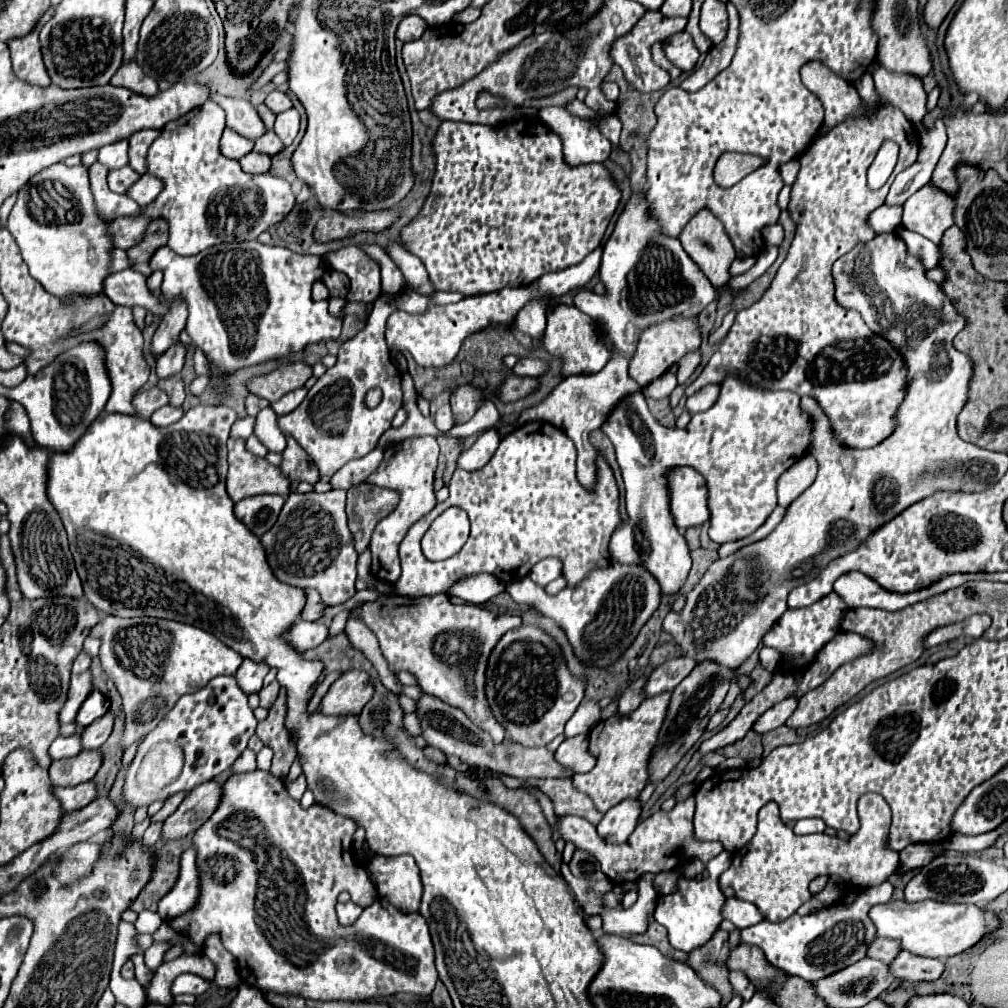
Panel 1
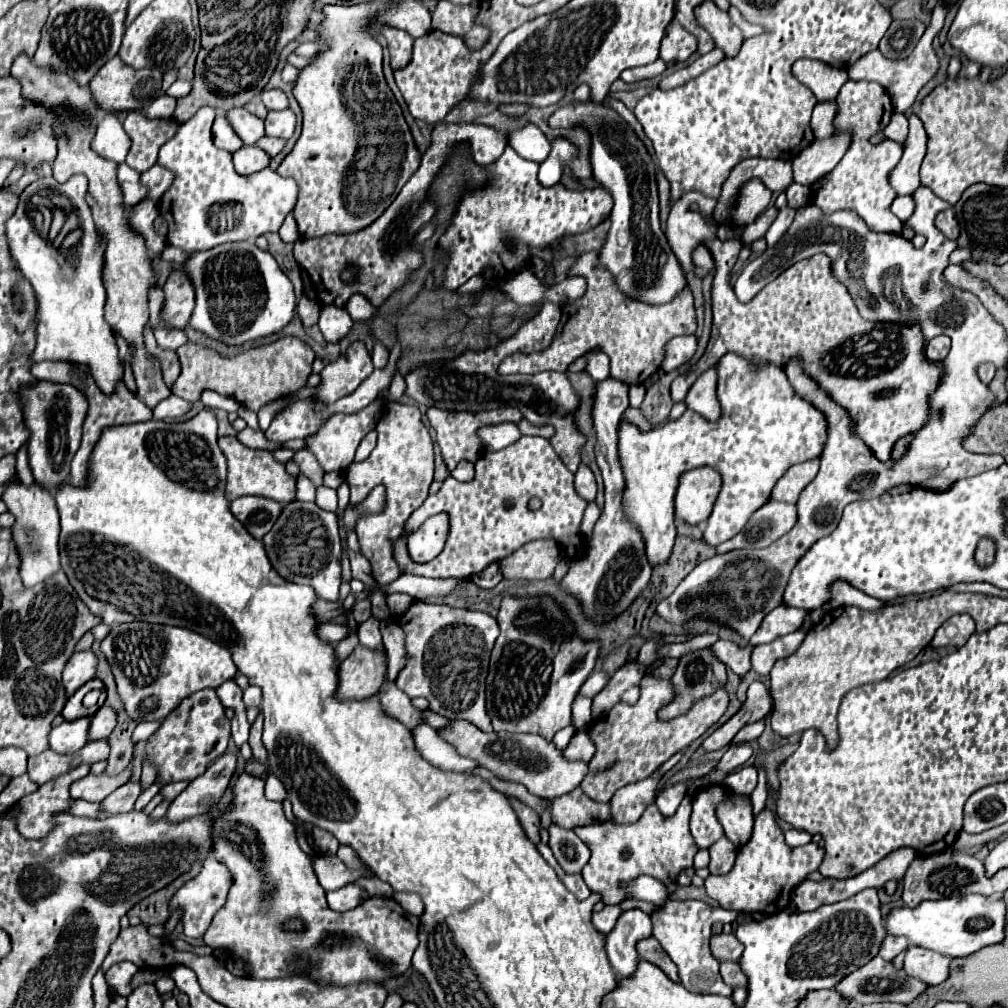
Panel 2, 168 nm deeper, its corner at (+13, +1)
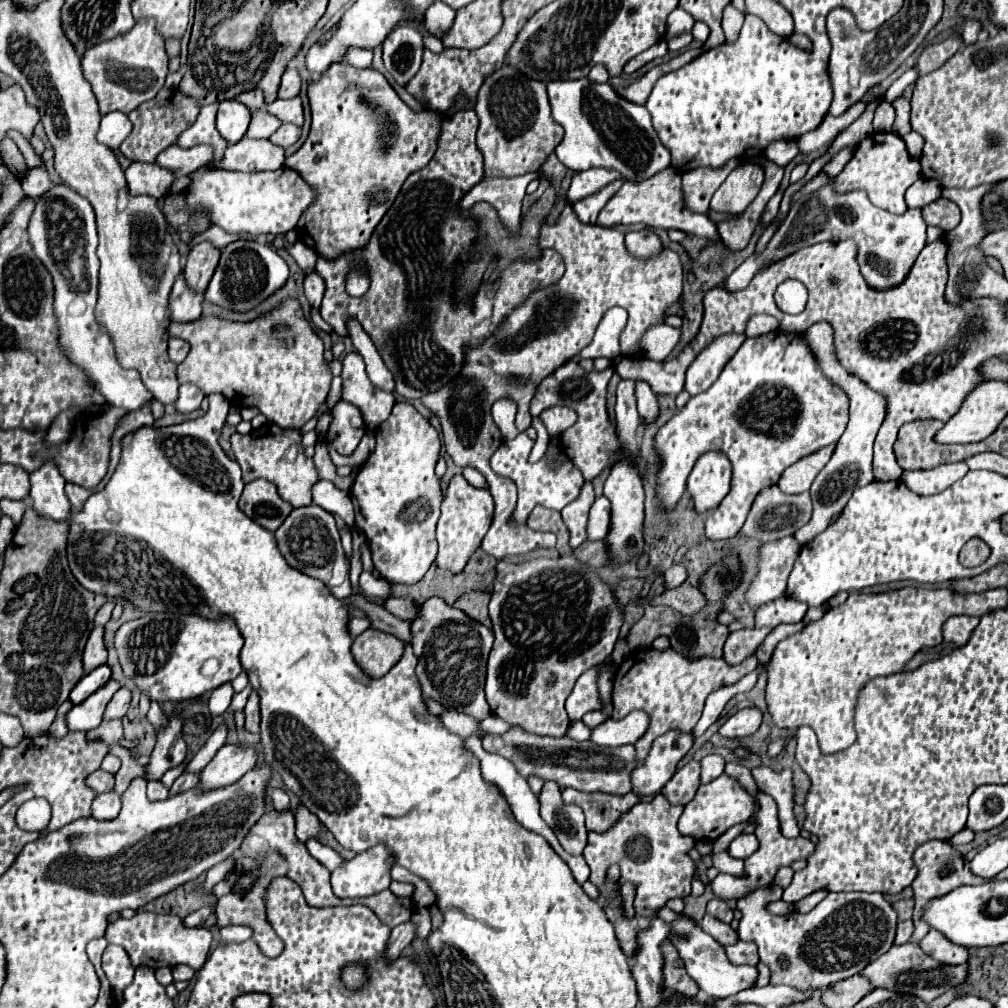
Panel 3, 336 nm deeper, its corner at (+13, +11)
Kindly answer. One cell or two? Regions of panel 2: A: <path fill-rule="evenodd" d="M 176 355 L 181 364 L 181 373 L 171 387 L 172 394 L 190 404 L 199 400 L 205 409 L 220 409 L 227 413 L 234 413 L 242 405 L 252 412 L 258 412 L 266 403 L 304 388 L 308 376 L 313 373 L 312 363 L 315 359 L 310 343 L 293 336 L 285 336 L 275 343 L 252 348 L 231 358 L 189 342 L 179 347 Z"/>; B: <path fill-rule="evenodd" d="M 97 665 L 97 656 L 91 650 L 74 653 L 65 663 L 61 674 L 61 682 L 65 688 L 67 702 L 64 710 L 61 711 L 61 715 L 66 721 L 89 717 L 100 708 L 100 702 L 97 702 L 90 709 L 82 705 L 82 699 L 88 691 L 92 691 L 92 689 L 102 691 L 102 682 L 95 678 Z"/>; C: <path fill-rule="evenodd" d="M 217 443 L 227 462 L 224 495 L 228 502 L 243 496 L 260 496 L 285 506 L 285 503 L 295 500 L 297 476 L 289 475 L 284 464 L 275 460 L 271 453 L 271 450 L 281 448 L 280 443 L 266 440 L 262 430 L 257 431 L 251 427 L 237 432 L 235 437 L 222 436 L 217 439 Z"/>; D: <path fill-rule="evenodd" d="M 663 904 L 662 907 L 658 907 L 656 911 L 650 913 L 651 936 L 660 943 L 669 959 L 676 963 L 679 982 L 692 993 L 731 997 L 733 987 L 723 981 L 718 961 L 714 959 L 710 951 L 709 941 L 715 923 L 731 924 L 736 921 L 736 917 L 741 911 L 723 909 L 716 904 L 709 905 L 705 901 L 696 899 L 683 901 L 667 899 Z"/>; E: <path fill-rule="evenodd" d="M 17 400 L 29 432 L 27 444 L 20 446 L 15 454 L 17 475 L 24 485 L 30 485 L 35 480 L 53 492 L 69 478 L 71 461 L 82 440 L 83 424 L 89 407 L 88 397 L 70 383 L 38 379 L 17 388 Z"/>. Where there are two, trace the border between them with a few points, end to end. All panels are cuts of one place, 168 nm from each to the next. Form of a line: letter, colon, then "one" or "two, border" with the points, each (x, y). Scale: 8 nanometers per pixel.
A: two, border (199, 400), (199, 395), (206, 388), (210, 388), (231, 396), (240, 405)
B: two, border (94, 678), (87, 680), (67, 698)
C: two, border (235, 437), (248, 446), (270, 450)
D: one
E: two, border (27, 444), (26, 455), (29, 469), (34, 479)

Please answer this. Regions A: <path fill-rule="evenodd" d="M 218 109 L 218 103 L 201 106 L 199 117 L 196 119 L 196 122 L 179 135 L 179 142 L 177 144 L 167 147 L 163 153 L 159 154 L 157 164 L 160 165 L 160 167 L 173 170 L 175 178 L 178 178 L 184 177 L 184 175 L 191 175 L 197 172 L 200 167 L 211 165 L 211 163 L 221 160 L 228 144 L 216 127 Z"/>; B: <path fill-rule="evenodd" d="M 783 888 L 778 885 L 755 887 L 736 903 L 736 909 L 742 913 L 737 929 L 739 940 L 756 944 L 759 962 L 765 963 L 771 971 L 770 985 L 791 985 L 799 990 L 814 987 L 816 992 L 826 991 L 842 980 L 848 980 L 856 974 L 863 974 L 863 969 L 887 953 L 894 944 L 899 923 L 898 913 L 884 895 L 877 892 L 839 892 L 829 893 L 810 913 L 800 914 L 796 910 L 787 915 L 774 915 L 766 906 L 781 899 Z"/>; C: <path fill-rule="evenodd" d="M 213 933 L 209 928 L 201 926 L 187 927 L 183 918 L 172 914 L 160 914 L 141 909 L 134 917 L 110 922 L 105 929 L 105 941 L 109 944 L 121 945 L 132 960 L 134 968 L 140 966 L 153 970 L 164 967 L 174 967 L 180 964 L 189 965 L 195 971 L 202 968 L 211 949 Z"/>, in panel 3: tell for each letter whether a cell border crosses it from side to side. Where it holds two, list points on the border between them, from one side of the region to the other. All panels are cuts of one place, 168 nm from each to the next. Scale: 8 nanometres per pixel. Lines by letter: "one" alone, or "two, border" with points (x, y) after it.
A: two, border (178, 142), (181, 146), (185, 147), (193, 144), (209, 144), (214, 149), (213, 162)
B: one
C: one

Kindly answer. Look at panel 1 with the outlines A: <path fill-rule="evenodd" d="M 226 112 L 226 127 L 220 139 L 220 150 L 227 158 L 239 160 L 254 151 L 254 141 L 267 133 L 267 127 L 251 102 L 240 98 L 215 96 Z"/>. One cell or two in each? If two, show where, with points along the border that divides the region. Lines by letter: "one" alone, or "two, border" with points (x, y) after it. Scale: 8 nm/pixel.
A: two, border (226, 127), (228, 126), (245, 137), (254, 140)

